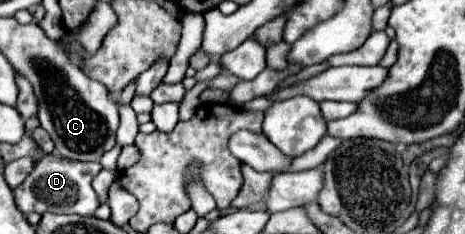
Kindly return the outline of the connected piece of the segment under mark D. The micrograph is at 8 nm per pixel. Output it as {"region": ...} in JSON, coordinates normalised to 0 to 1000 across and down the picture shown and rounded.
{"region":[[[99,658],[82,709],[60,744],[60,761],[34,803],[34,880],[60,906],[120,906],[120,915],[168,915],[168,923],[198,923],[202,897],[215,880],[211,838],[198,803],[198,761],[219,726],[215,692],[159,692],[116,658]]]}

